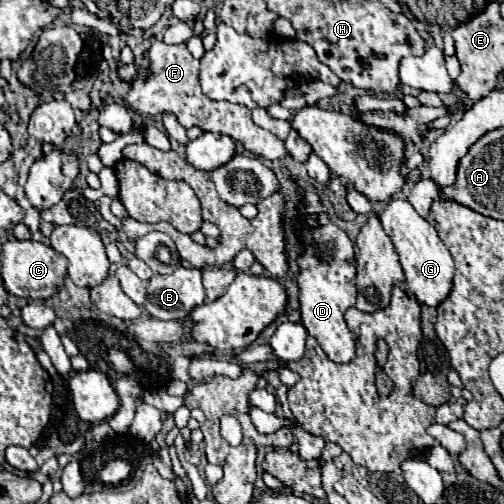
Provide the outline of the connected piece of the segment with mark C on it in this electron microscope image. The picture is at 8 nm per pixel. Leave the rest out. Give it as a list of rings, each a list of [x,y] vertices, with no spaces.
[[[9,238],[1,246],[1,276],[3,286],[9,294],[19,298],[51,298],[63,288],[63,280],[67,276],[67,260],[55,252],[51,246],[45,246],[43,242],[35,240],[17,240]]]

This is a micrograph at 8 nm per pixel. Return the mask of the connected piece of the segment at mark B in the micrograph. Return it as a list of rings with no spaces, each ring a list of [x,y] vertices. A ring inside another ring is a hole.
[[[179,266],[169,276],[155,274],[147,284],[145,310],[159,320],[181,320],[205,302],[201,272]]]

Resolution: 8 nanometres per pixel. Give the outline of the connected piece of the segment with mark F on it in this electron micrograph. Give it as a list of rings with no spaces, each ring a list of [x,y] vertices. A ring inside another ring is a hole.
[[[155,42],[147,50],[145,56],[149,60],[147,78],[135,80],[127,94],[127,102],[135,112],[139,112],[141,116],[143,114],[157,116],[157,114],[171,112],[177,116],[177,120],[183,128],[197,126],[205,132],[227,134],[255,156],[261,156],[267,160],[283,160],[287,156],[285,142],[281,138],[277,138],[275,134],[271,134],[269,130],[263,130],[257,124],[253,124],[249,108],[245,108],[241,104],[231,104],[231,102],[215,102],[215,100],[209,100],[201,92],[199,78],[197,78],[199,60],[195,60],[191,56],[191,52],[187,50],[187,44],[169,46],[165,42]]]

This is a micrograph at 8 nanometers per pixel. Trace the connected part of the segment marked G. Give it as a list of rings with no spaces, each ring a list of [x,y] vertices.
[[[401,198],[387,202],[379,214],[379,220],[381,220],[385,232],[389,234],[389,238],[395,242],[395,248],[399,252],[401,266],[405,272],[407,288],[415,294],[419,304],[439,306],[451,290],[455,266],[453,266],[453,258],[451,258],[447,246],[441,242],[439,234],[437,234],[437,230],[427,220],[423,220],[407,200],[401,200]]]

